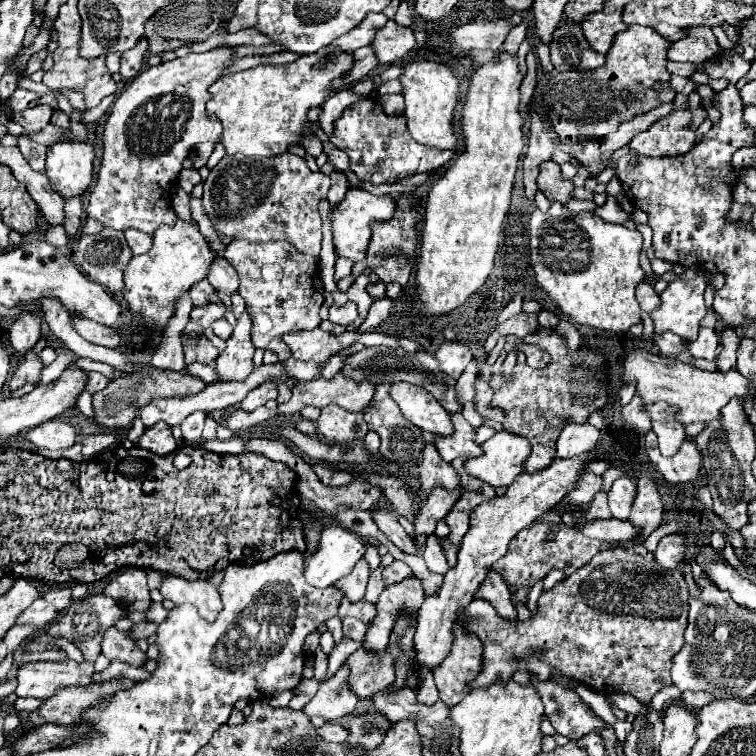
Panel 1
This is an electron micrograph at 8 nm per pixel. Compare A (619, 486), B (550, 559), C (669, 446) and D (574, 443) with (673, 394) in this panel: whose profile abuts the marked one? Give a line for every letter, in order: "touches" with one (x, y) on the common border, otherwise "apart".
A: apart
B: apart
C: touches (676, 413)
D: apart

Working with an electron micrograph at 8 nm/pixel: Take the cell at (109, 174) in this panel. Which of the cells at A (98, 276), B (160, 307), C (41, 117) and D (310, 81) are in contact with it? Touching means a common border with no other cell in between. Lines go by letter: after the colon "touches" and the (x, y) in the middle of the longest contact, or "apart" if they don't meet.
A: touches (114, 228)
B: touches (164, 224)
C: apart
D: touches (206, 111)

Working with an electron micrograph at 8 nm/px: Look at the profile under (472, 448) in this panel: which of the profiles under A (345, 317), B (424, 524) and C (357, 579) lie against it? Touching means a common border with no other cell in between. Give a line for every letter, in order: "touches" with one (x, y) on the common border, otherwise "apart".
A: apart
B: apart
C: apart

